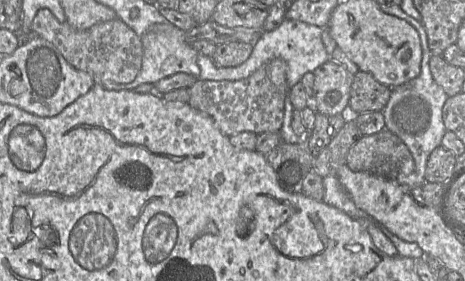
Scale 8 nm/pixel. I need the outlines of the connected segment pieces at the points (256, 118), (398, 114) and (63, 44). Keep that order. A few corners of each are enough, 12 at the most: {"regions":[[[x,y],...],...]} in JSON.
{"regions":[[[287,63],[198,79],[188,104],[227,135],[278,132]],[[398,5],[422,46],[418,77],[391,87],[385,128],[409,148],[419,177],[447,129],[448,95],[429,66],[423,24]],[[39,9],[31,32],[96,85],[128,84],[141,38],[115,18],[80,30]]]}

